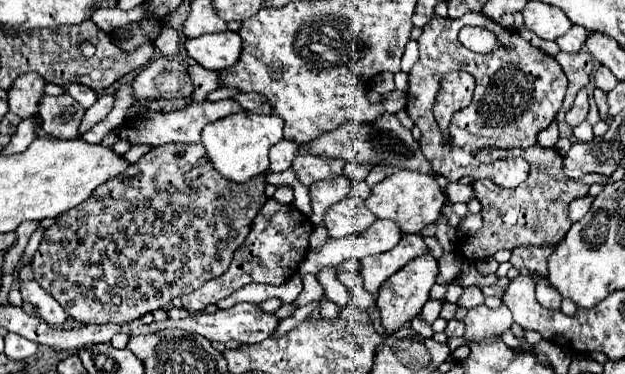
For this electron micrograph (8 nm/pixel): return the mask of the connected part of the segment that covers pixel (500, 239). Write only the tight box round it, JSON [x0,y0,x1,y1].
[461,145,609,261]

